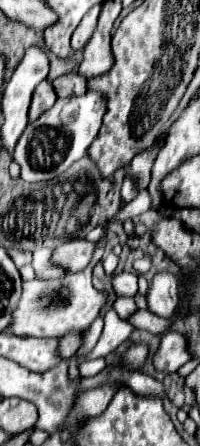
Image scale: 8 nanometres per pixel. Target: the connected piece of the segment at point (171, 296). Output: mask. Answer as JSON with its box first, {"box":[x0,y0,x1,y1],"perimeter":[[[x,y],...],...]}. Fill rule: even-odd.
{"box":[148,273,178,319],"perimeter":[[[158,273],[154,277],[152,289],[148,291],[148,309],[164,319],[170,319],[178,309],[178,281],[172,273]]]}

